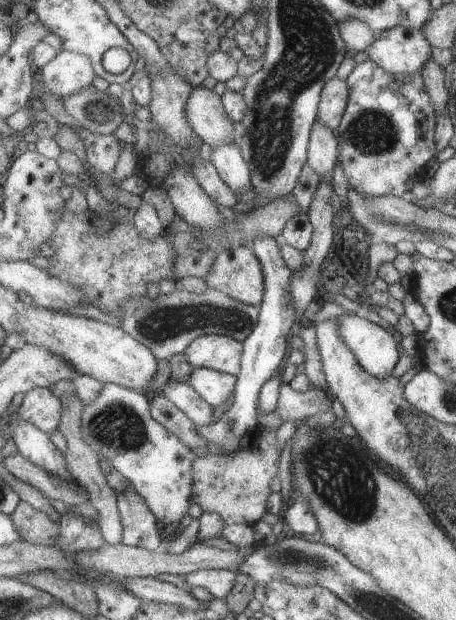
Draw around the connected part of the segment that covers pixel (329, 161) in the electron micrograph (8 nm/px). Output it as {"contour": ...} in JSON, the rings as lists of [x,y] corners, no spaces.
{"contour":[[[322,121],[314,123],[309,146],[310,168],[320,176],[331,179],[331,174],[339,161],[338,149],[340,141],[330,127],[323,125]]]}

